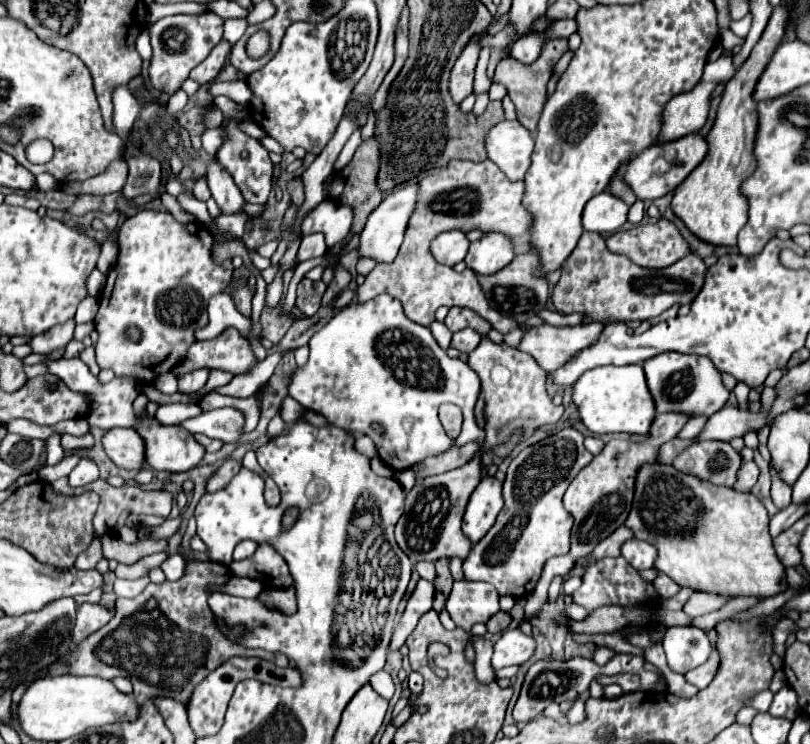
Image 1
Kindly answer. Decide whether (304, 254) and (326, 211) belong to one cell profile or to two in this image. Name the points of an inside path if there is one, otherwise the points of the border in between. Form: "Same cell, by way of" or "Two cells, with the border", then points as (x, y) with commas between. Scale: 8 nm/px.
Two cells, with the border (302, 235), (308, 236), (309, 234), (314, 233), (324, 234), (325, 244), (327, 245), (328, 249)

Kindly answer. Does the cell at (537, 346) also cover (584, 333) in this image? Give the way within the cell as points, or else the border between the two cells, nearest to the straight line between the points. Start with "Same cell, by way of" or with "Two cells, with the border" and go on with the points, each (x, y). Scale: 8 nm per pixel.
Same cell, by way of (560, 344)

